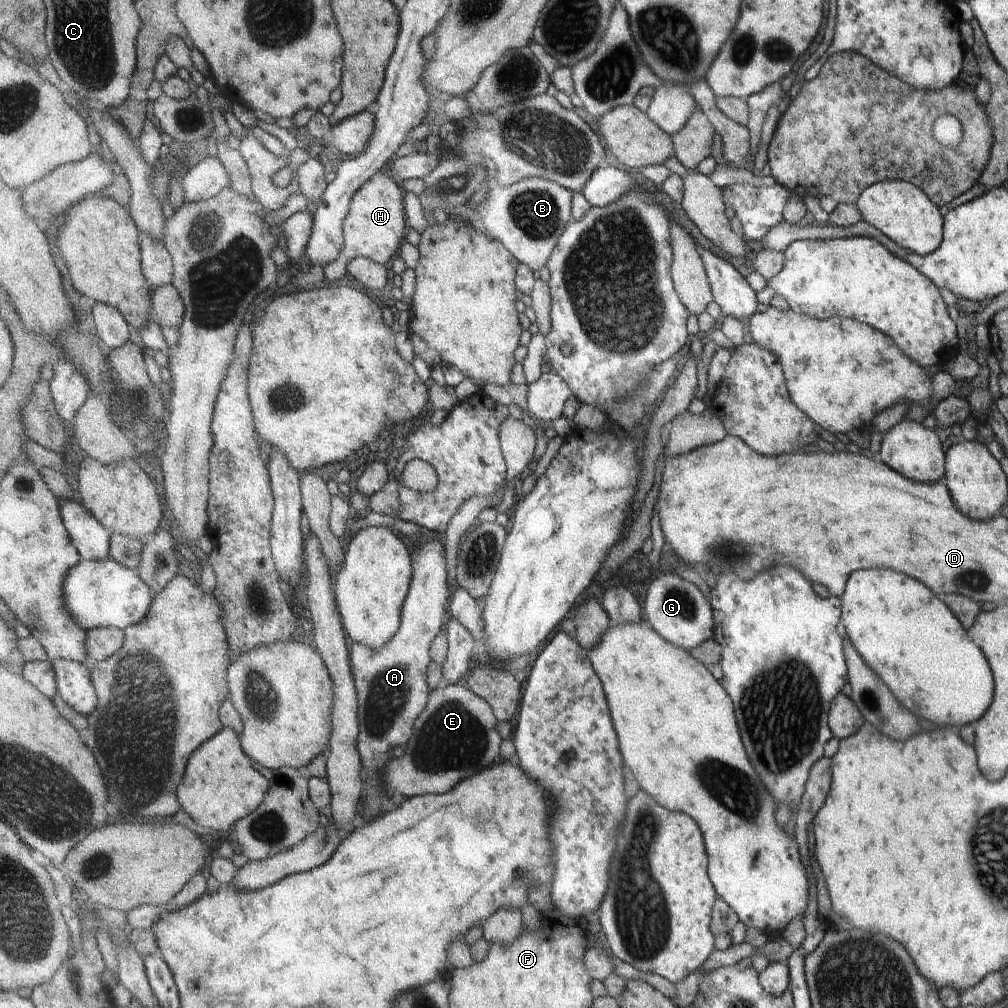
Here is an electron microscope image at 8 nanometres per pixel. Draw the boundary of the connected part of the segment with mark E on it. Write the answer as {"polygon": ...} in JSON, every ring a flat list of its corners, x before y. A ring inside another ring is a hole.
{"polygon":[[462,685,432,689,427,708,417,718,405,754,383,768,385,788,403,794,407,799,433,792,443,794,465,778,479,774,500,759,503,738,497,732,500,724,489,702]]}

